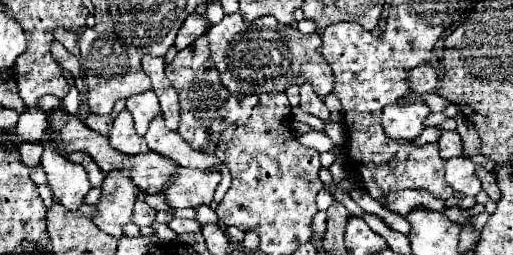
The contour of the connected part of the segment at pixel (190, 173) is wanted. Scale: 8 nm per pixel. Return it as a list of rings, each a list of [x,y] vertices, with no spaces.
[[[179,167],[173,179],[163,187],[167,205],[173,209],[211,205],[213,193],[221,181],[221,173],[201,173],[199,169]]]

